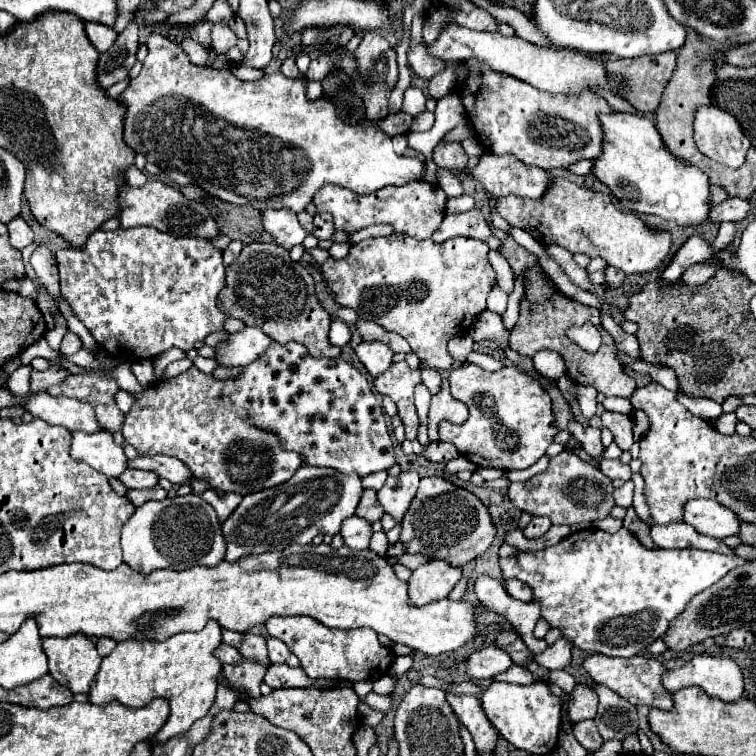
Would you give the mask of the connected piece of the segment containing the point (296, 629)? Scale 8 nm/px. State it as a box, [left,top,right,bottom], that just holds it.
[267,617,393,681]

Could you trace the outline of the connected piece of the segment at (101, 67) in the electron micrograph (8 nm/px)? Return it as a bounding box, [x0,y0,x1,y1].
[97,23,137,89]

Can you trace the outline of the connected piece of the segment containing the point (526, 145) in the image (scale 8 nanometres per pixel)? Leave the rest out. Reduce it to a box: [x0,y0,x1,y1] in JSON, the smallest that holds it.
[429,59,611,171]

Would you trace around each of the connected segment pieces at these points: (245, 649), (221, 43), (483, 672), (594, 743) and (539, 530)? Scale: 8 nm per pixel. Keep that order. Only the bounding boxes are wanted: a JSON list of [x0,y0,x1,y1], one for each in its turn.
[[239,633,269,665],[211,25,239,53],[467,645,511,679],[573,721,603,751],[523,517,551,539]]

